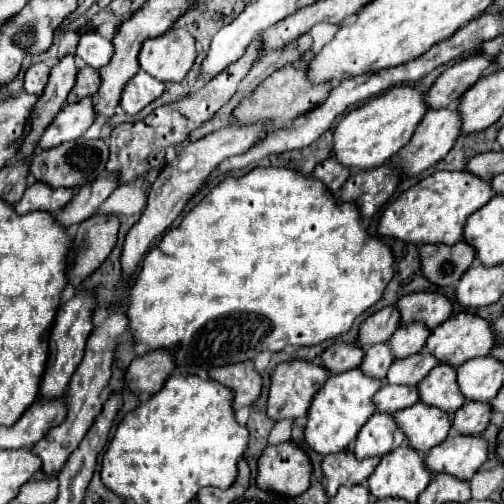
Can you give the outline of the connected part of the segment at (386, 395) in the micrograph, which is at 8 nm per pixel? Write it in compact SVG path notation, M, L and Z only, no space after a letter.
M383 385L375 393L375 407L377 413L395 413L405 407L411 407L417 403L417 387L395 387L395 385Z

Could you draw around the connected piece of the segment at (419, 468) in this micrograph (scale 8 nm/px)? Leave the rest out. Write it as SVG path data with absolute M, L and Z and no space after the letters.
M403 443L391 451L391 455L383 455L373 475L367 479L367 485L375 499L389 497L415 503L429 481L431 473L427 471L423 457L407 447L407 443Z

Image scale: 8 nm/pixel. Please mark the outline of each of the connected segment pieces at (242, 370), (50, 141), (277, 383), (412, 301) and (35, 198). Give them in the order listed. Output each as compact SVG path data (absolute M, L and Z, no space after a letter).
M235 363L231 367L215 367L209 377L223 383L233 393L233 411L251 405L261 393L261 375L253 369L253 363Z
M85 97L79 103L65 105L59 111L59 115L53 119L53 123L47 127L45 135L39 141L39 147L49 149L63 141L79 139L91 127L95 117L97 117L97 111L95 111L93 97Z
M293 359L289 363L279 363L275 371L271 373L271 385L269 385L269 397L267 397L267 417L273 421L281 419L299 419L307 413L307 403L311 403L311 395L319 391L319 387L327 381L329 373L323 367L311 365L307 361Z
M421 291L405 295L397 301L397 311L401 315L401 325L421 321L429 331L439 327L451 315L451 301L439 293Z
M33 183L25 189L21 201L15 205L15 213L31 213L31 211L47 211L57 213L65 203L71 201L71 189L51 189L45 183Z

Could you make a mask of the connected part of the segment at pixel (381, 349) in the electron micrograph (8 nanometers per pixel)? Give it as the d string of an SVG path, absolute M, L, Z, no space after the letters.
M379 343L379 345L371 345L371 347L365 351L365 357L363 357L359 369L361 369L367 377L385 381L391 363L393 363L393 357L391 357L391 353L389 353L389 345L387 345L387 343Z

